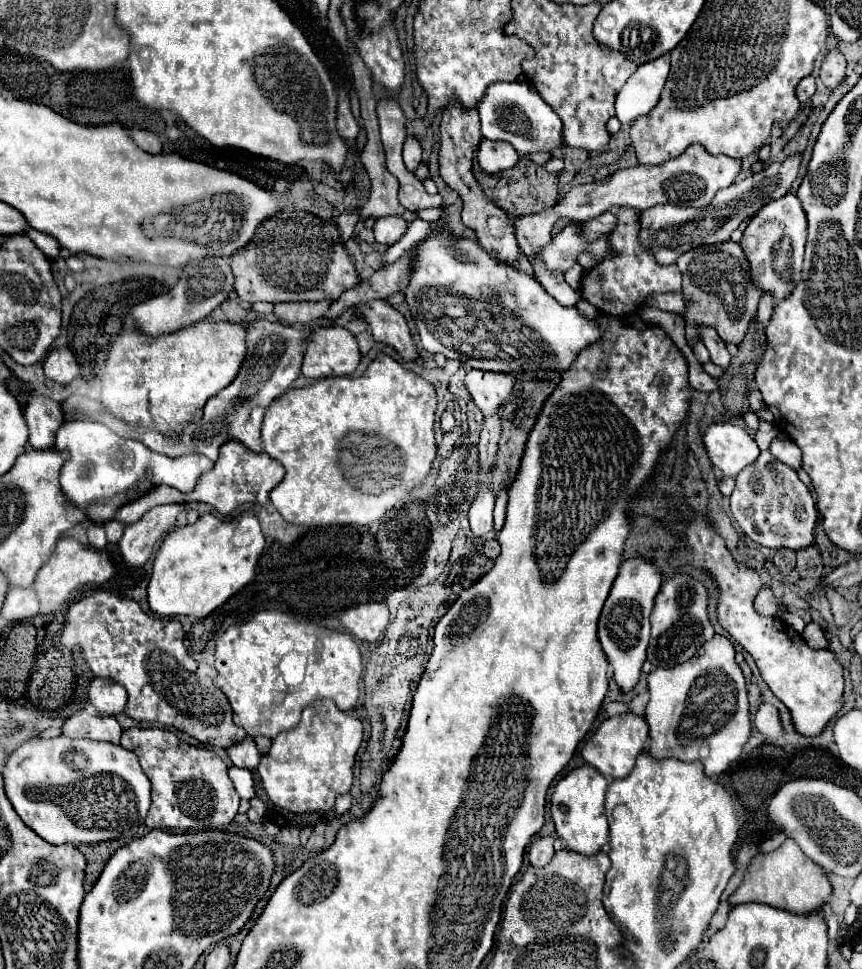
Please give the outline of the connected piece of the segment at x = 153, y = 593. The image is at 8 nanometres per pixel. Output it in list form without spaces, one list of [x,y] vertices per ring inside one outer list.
[[[245,511],[231,521],[205,513],[193,525],[175,527],[161,543],[153,563],[147,585],[149,609],[159,617],[207,617],[255,579],[263,549],[265,537],[253,511]]]

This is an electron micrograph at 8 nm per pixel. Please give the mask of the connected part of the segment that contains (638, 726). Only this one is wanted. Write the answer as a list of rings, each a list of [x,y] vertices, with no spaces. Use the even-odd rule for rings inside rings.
[[[619,715],[619,717],[609,717],[605,719],[599,729],[585,741],[581,749],[581,757],[585,759],[587,765],[595,767],[601,775],[611,777],[611,779],[623,779],[631,773],[637,755],[647,747],[649,735],[647,735],[647,725],[643,715]]]

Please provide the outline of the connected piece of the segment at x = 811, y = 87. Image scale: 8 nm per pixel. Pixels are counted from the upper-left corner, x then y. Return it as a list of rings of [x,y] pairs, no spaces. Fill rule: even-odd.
[[[807,75],[799,85],[797,85],[797,97],[799,101],[809,101],[815,93],[815,79],[813,75]]]

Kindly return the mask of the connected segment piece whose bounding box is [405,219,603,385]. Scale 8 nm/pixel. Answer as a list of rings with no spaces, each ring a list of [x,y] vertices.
[[[441,219],[433,221],[431,233],[411,251],[411,277],[405,289],[405,303],[417,323],[423,349],[457,359],[471,369],[499,371],[523,375],[531,381],[561,381],[561,373],[569,371],[577,355],[601,339],[597,319],[583,317],[577,307],[557,303],[533,277],[503,261],[497,261],[471,239],[455,237]]]

